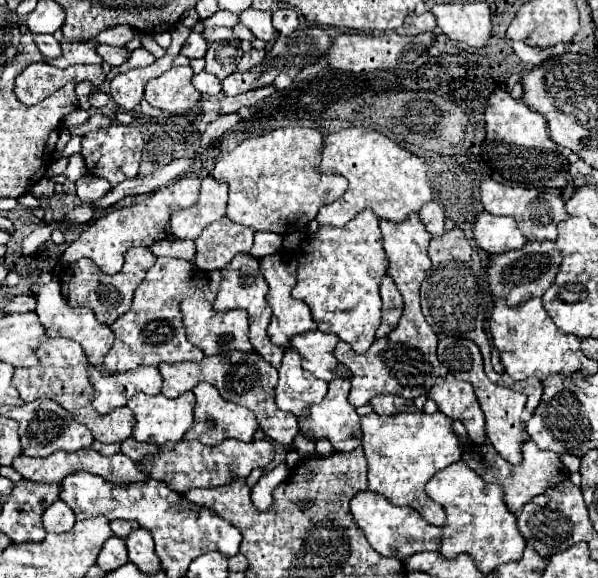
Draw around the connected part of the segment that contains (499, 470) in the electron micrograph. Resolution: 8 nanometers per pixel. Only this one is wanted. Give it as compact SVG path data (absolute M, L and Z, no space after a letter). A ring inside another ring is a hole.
M532 441L524 443L522 453L524 453L524 459L522 459L520 465L506 463L496 453L496 449L492 445L476 445L476 447L468 449L468 451L464 451L464 455L462 455L462 461L466 461L468 465L472 465L472 469L476 473L480 473L486 481L492 481L492 483L498 483L498 485L504 487L504 503L506 503L506 507L512 513L520 511L522 505L528 503L528 499L532 499L538 493L544 493L548 487L554 487L560 481L568 479L568 469L562 465L562 461L560 461L560 457L556 453L552 453L552 451L540 451L536 447L536 443L532 443Z

